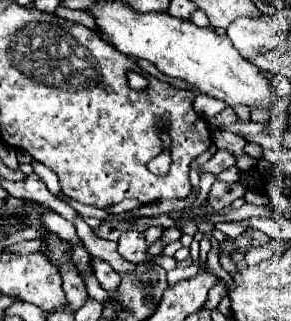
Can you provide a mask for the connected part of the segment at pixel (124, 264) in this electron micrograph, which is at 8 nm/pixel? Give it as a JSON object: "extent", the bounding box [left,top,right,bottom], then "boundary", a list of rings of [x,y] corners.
{"extent":[75,217,133,271],"boundary":[[[79,217],[77,223],[75,223],[75,229],[77,229],[77,235],[79,239],[83,241],[87,253],[91,257],[99,257],[99,259],[105,259],[115,271],[131,271],[133,269],[133,263],[125,261],[119,253],[117,253],[117,243],[115,241],[107,241],[107,239],[101,239],[99,235],[95,235],[95,231]]]}

